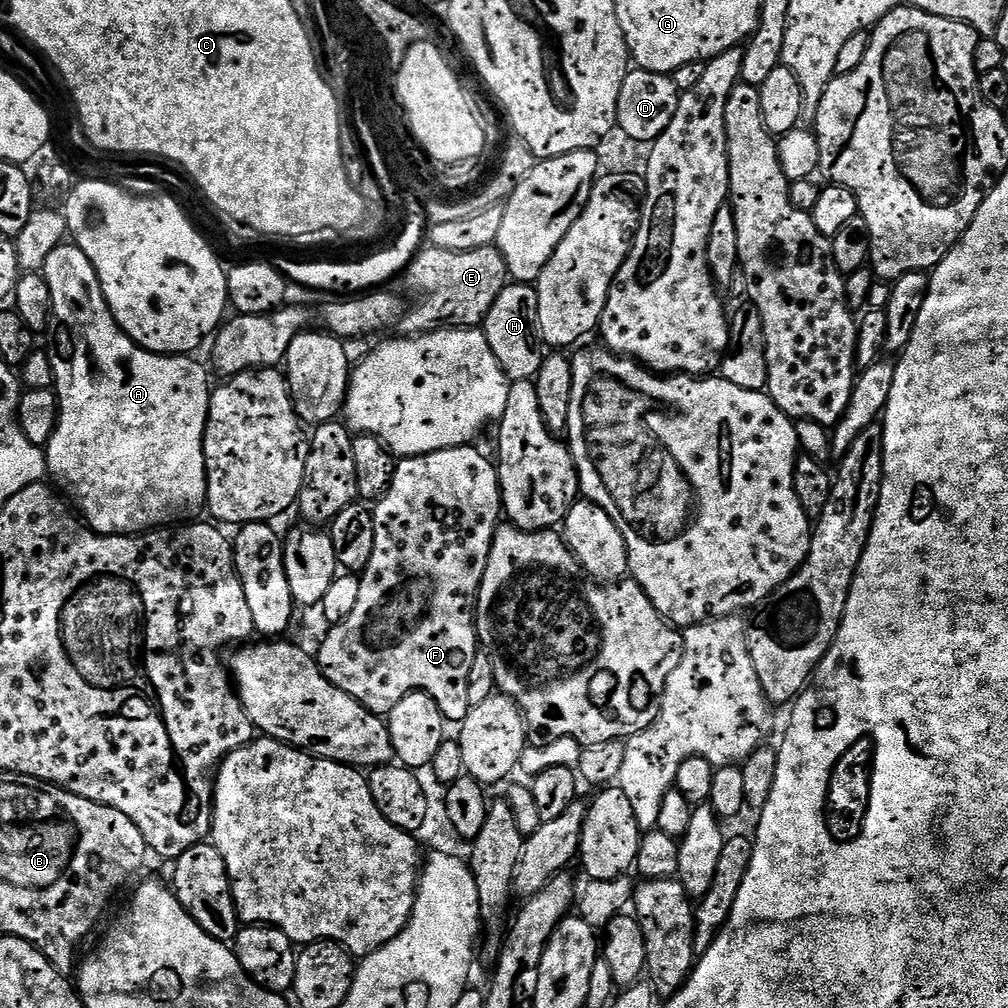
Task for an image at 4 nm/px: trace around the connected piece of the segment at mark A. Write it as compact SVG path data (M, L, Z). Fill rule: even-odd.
M65 242L59 244L54 250L50 250L50 258L46 258L42 275L50 286L50 298L52 299L52 329L50 332L52 348L50 347L50 355L54 366L54 378L56 379L54 391L56 399L60 402L60 417L58 418L56 433L52 435L46 446L46 459L50 476L53 476L58 483L64 484L65 490L70 495L77 496L75 507L78 509L79 515L83 517L89 528L103 536L134 536L149 530L159 530L165 526L176 526L181 522L195 521L199 517L196 515L205 511L208 502L204 431L208 421L208 407L210 406L213 385L208 384L207 370L198 361L192 360L196 358L191 355L165 356L158 352L147 352L145 348L135 344L118 326L118 322L102 294L102 286L98 282L98 274L94 270L94 266L90 262L90 258L86 258L86 254L82 254L82 250L77 244Z

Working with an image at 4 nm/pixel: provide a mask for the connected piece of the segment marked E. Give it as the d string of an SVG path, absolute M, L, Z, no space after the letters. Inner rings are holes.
M495 246L455 252L421 247L403 273L402 281L416 295L416 305L405 311L398 328L408 336L437 332L440 328L480 328L490 306L510 283L508 267Z

